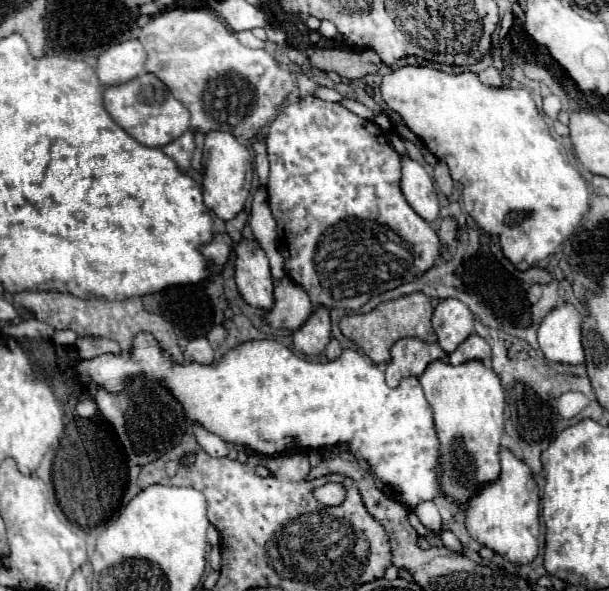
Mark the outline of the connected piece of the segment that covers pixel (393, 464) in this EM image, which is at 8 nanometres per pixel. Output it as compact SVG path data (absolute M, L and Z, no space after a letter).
M140 333L128 357L100 355L90 361L80 361L76 365L76 373L82 381L104 385L108 391L120 391L124 387L124 379L136 373L144 373L150 379L160 379L182 403L188 419L198 421L208 431L220 435L224 441L250 447L262 455L276 455L284 453L286 449L318 449L324 445L348 443L352 455L366 459L372 473L382 483L392 483L400 493L400 501L410 509L414 509L420 501L428 501L440 495L434 473L434 465L438 463L438 441L432 425L432 411L418 379L402 379L396 389L390 389L384 381L382 367L352 349L342 351L340 359L336 361L314 363L294 355L278 341L264 339L244 343L238 349L228 351L218 363L212 365L176 365L168 353L160 351L152 335Z

